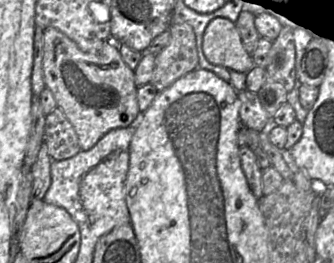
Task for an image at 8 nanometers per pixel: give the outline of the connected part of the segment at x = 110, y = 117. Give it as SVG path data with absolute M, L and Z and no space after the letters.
M54 27L44 29L42 69L45 86L48 87L67 119L72 124L81 150L92 148L97 141L115 128L134 125L140 116L137 103L137 85L132 70L119 52L119 43L114 37L105 40L97 52L85 52L60 30Z

